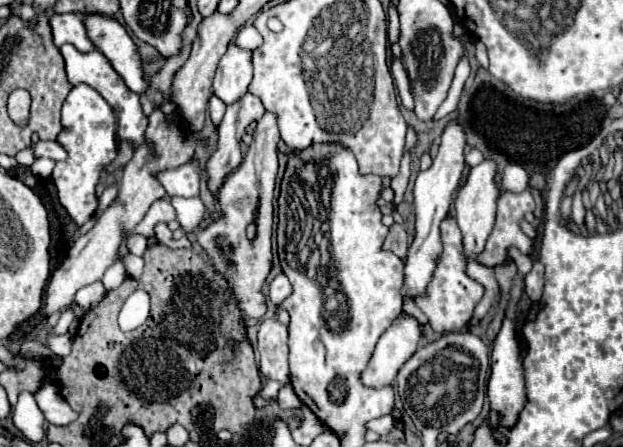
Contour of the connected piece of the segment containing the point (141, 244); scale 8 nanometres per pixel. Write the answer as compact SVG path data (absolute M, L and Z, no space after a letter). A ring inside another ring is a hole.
M129 235L127 247L129 247L131 253L135 253L135 255L143 255L143 251L147 249L147 239L145 239L143 235Z

